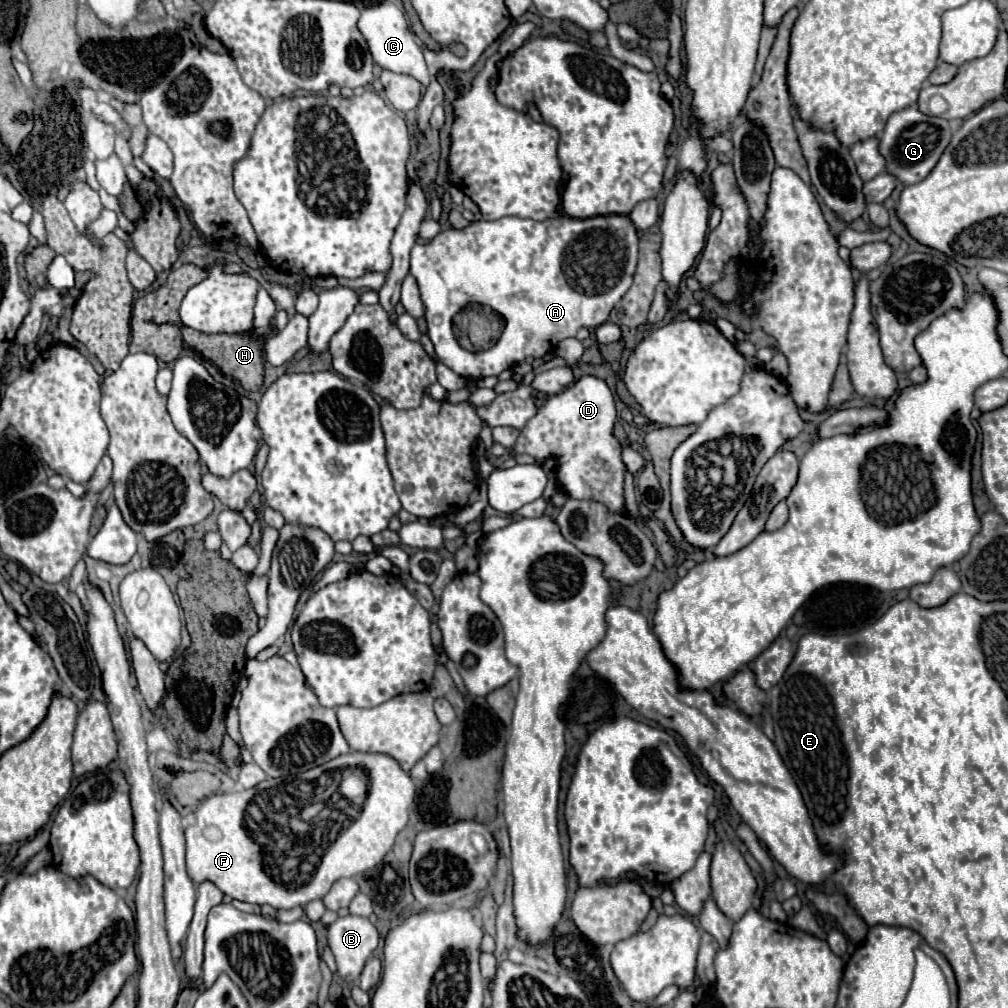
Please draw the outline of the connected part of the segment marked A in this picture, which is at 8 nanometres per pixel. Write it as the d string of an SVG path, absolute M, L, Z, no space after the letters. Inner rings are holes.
M505 216L495 222L471 222L467 228L441 230L427 244L415 244L411 248L411 274L415 276L421 300L425 304L427 336L435 346L437 362L447 364L455 374L481 380L487 376L499 376L525 358L541 358L553 352L565 338L577 334L579 328L597 328L609 320L613 306L633 284L637 268L637 228L629 216L593 216L593 218L551 218L543 222L525 220L517 216ZM469 304L481 304L493 308L501 320L503 330L495 346L487 352L469 352L459 346L451 322L457 312Z

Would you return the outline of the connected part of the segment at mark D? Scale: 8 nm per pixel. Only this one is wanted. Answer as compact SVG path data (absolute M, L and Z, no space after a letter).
M583 376L573 382L565 392L549 396L539 408L537 416L527 422L515 444L515 454L529 454L543 464L551 454L557 456L557 478L561 490L569 496L583 498L595 496L603 500L611 512L625 512L624 475L627 471L622 461L622 446L613 435L615 402L609 386L593 376Z

